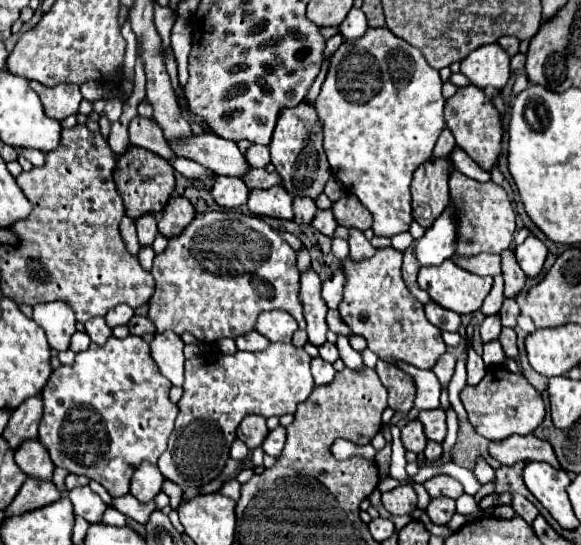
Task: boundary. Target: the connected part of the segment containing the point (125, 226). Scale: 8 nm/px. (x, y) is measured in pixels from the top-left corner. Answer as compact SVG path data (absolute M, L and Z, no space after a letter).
M125 215L123 221L121 221L119 231L121 231L121 237L123 237L123 243L125 243L127 251L133 257L137 257L137 253L139 253L139 241L137 241L137 235L135 235L135 221Z

